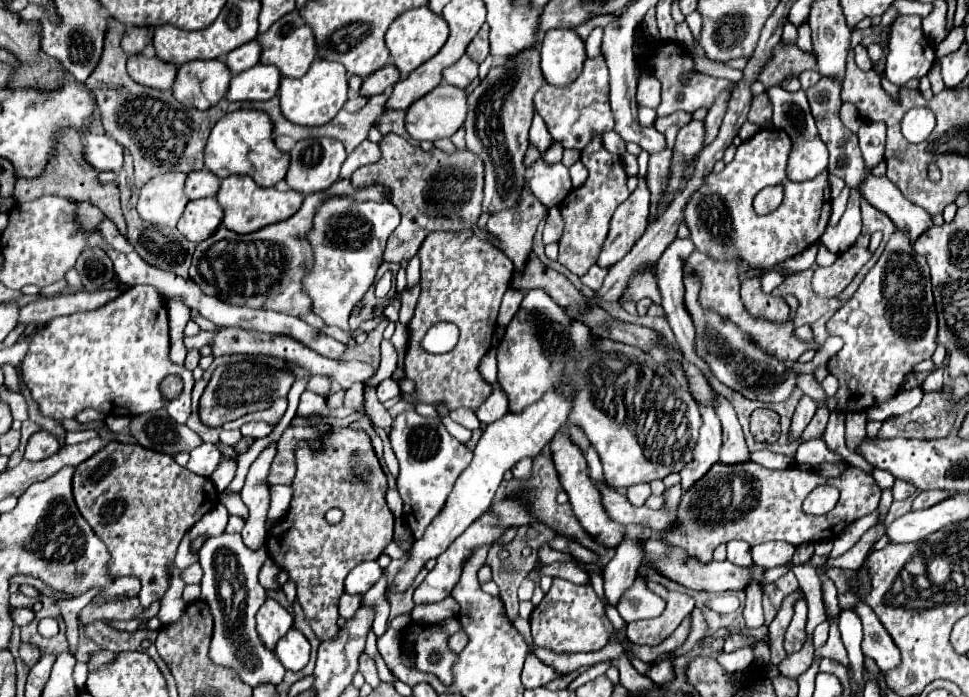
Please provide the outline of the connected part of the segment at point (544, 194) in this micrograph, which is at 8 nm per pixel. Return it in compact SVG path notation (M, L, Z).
M537 160L531 166L529 172L529 186L531 192L545 204L545 206L557 206L565 200L565 196L573 190L569 168L561 162L557 164L545 164Z

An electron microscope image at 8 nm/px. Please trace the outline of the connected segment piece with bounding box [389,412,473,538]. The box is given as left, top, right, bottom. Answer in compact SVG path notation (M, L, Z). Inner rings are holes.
M403 412L393 420L389 432L391 448L399 460L397 490L405 504L405 522L415 538L421 538L433 518L445 506L455 480L469 466L473 452L455 440L439 420L423 418L417 412Z

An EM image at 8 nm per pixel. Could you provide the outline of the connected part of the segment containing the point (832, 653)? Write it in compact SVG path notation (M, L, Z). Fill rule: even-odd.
M829 622L831 628L829 628L829 640L825 642L823 648L817 648L815 650L815 658L817 656L827 656L827 658L833 658L837 662L841 662L843 666L849 666L849 660L847 660L847 652L845 652L845 646L841 642L841 636L839 636L839 628L837 628L837 622Z

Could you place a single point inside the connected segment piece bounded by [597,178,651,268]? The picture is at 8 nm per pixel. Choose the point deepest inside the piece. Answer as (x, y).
(631, 220)

